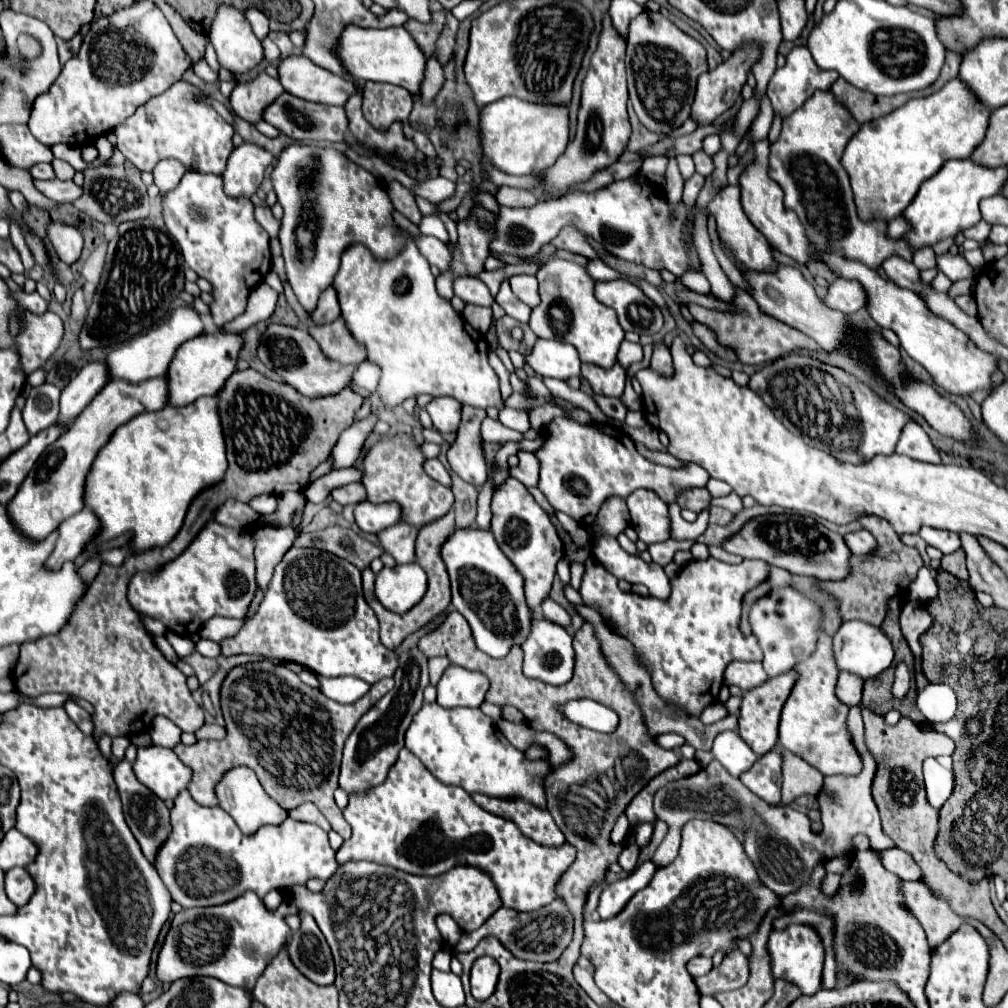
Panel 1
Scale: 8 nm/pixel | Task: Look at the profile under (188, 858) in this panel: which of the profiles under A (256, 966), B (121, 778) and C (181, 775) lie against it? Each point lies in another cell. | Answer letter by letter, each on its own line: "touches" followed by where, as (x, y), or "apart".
A: touches (227, 901)
B: touches (166, 836)
C: touches (178, 792)

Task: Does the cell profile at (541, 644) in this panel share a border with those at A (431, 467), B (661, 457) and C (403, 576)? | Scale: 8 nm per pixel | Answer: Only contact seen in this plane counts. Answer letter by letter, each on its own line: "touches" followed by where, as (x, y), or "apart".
A: apart
B: apart
C: apart

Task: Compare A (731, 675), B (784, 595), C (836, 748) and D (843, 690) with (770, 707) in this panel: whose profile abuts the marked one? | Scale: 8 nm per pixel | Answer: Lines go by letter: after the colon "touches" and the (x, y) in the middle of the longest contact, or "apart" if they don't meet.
A: touches (756, 686)
B: touches (780, 674)
C: touches (783, 705)
D: apart

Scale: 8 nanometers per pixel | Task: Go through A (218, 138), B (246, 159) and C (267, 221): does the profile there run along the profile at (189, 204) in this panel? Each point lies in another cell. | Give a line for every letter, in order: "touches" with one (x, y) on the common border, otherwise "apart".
A: touches (204, 173)
B: touches (229, 195)
C: touches (260, 223)

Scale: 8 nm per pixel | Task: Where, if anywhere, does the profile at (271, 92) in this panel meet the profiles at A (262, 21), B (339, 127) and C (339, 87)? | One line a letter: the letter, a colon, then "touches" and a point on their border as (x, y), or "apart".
A: apart
B: touches (270, 104)
C: touches (280, 84)

